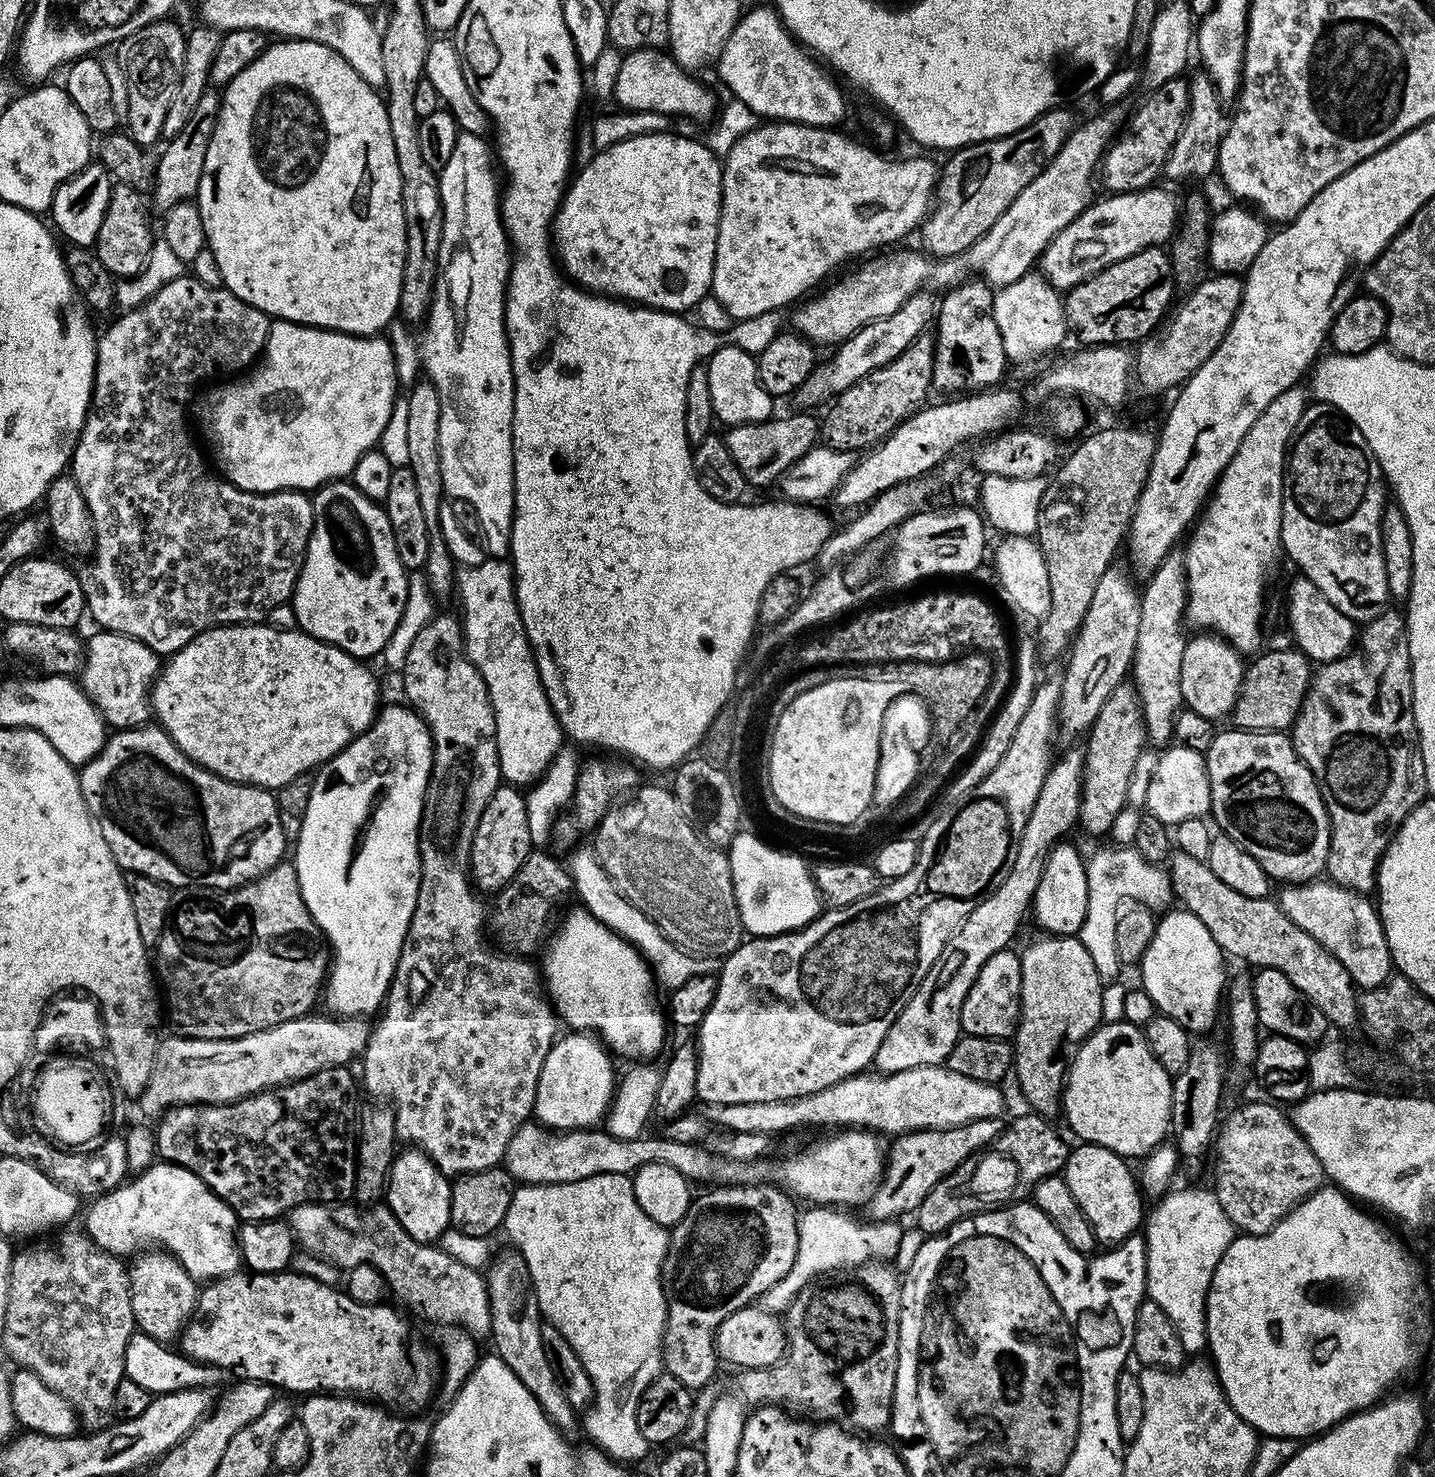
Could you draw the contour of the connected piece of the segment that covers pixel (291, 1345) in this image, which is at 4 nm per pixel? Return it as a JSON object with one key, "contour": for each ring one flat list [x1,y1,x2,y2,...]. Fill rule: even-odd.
{"contour":[[237,1270,231,1276,221,1276,220,1279,211,1281,208,1288,196,1297,196,1309,192,1317,184,1325,183,1332,178,1337,178,1348,188,1359,201,1364,213,1364,215,1368,224,1369,225,1373,237,1372,237,1377,246,1380,259,1380,262,1384,271,1384,273,1389,285,1388,288,1392,304,1392,303,1394,359,1394,365,1401,375,1402,389,1410,400,1414,420,1414,424,1407,432,1400,432,1395,438,1392,442,1384,442,1361,435,1347,428,1348,428,1344,412,1332,408,1320,399,1316,388,1302,378,1304,359,1304,354,1298,348,1296,347,1291,331,1284,323,1284,314,1278,306,1278,295,1270,282,1272,249,1272]]}

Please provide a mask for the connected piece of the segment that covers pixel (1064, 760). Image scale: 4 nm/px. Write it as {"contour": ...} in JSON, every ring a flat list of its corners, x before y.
{"contour":[[1077,747,1061,756,1059,753,1048,769,1046,782,1042,782,1042,790,1038,790,1038,802,1034,802,1026,830,1022,830,1022,842,1018,842,1018,854,1014,858,1014,866,1010,866,1010,874,1006,874,1006,882,1002,882,1002,886,998,886,998,890,986,898,986,902,970,913,959,930,952,933,942,954,934,966,930,966,926,978,922,978,910,1002,906,1002,902,1014,898,1014,890,1030,886,1030,886,1038,882,1038,882,1046,878,1046,874,1061,877,1073,934,1068,947,1061,962,1037,962,1002,966,1002,966,994,970,994,970,986,974,986,978,970,982,970,982,966,995,952,1003,952,1011,945,1008,943,1015,938,1024,914,1026,916,1032,907,1032,899,1038,890,1038,882,1042,882,1042,870,1046,866,1046,858,1052,853,1052,847,1061,843,1072,827,1077,827,1083,785,1083,751]]}

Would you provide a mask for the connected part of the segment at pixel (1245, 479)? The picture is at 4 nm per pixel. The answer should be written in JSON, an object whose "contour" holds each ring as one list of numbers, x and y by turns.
{"contour":[[1297,386,1282,390,1282,394,1278,394,1278,398,1274,398,1274,402,1270,402,1270,406,1266,406,1266,410,1262,410,1262,414,1258,414,1258,422,1254,422,1254,426,1250,426,1250,430,1246,430,1246,438,1242,438,1242,442,1238,446,1238,450,1234,454,1234,458,1230,458,1230,462,1225,465,1220,474,1216,487,1211,493,1210,499,1207,501,1206,507,1203,509,1202,515,1199,517,1198,523,1191,529,1188,542,1188,548,1183,549,1184,561,1186,562,1186,574,1188,575,1188,605,1184,611,1187,623,1196,627,1196,630,1203,630,1208,634,1223,636,1237,652,1241,654,1256,654,1261,651,1260,645,1260,619,1264,616,1264,591,1268,588,1268,575,1272,572,1272,567,1276,564,1276,559,1281,559,1282,549,1280,546,1280,531,1282,530,1282,494,1284,493,1284,470,1288,458,1288,449,1292,442,1292,435,1298,426,1298,418,1302,418,1304,409,1310,403,1310,396,1307,391,1303,392,1303,387]]}

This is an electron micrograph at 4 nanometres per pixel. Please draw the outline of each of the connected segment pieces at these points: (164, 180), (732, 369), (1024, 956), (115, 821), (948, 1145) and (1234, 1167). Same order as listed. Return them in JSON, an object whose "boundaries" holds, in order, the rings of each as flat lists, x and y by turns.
{"boundaries":[[[209,90,202,94,202,99,198,101,195,109,190,114,186,126,182,126,179,134,174,134,167,141,164,153,160,156,160,161,155,161,154,171,156,182,150,193,151,199,160,207,160,210,167,210,183,200,192,200,199,193,202,170,206,162,206,150,210,138,214,134,214,126,218,122,220,113,221,93,216,90]],[[717,348,707,357,710,397,713,402,715,419,724,426,737,424,761,424,774,416,772,404,774,398,762,386,758,378,756,356,747,348]],[[1040,934,1019,953,1022,966,1022,994,1020,995,1020,1023,1014,1033,1014,1076,1020,1083,1020,1092,1028,1099,1027,1107,1042,1116,1055,1117,1062,1108,1062,1093,1069,1061,1064,1060,1064,1048,1071,1049,1084,1043,1103,1021,1102,996,1105,981,1094,966,1090,950,1082,946,1079,935,1049,936]],[[141,726,113,731,105,740,99,754,94,758,90,758,90,762,83,764,78,775,82,798,86,802,88,813,96,819,96,824,102,830,102,838,106,838,112,856,116,859,116,865,125,873,137,872,143,876,154,878,158,882,169,885,176,890,193,886,202,888,237,888,243,884,249,884,251,880,257,880,262,874,266,874,272,867,285,859,284,843,286,843,286,837,282,830,282,818,278,818,275,795,269,789,258,788,255,784,239,784,206,770,203,766,191,760,168,737,167,732,159,726]],[[978,1118,974,1122,959,1124,953,1128,923,1128,917,1132,905,1132,897,1135,896,1140,886,1152,886,1163,884,1174,880,1177,880,1185,874,1190,874,1194,866,1205,868,1211,867,1219,875,1222,877,1220,891,1221,892,1216,900,1216,903,1212,915,1213,919,1208,922,1198,946,1178,970,1154,979,1152,993,1144,1000,1133,1006,1127,1005,1121,1000,1118]],[[1267,1103,1244,1104,1237,1112,1227,1113,1214,1141,1218,1206,1226,1210,1226,1218,1237,1233,1249,1236,1266,1234,1326,1180,1322,1162,1314,1158,1314,1150,1298,1134,1289,1113,1275,1103]]]}

